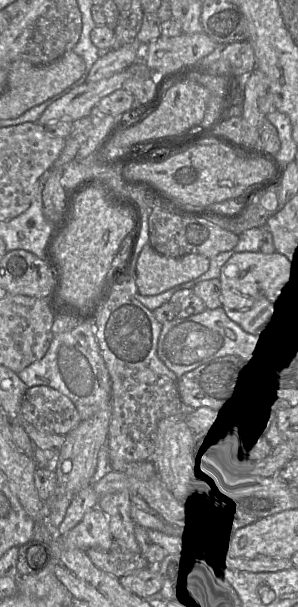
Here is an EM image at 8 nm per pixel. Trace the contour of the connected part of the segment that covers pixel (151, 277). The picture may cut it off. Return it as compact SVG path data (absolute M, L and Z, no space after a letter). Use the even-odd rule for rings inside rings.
M146 244L137 260L135 282L138 292L144 296L161 294L200 277L208 270L209 262L210 259L198 254L168 258Z

